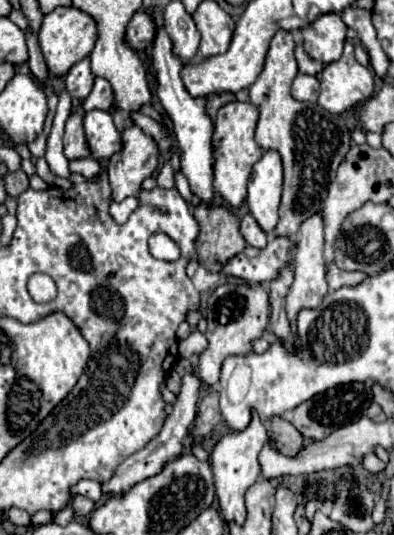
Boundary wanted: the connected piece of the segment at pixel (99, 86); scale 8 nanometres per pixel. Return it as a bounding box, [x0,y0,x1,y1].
[82,78,114,112]

